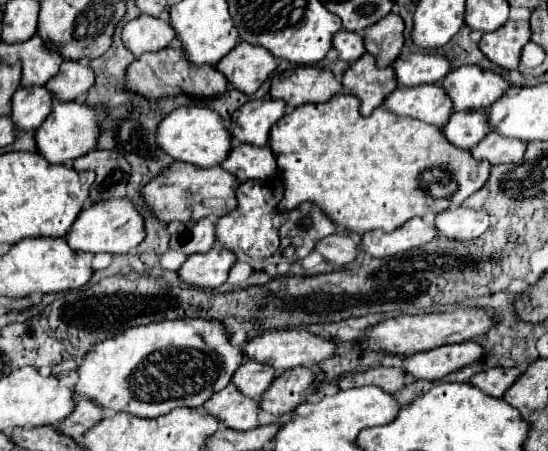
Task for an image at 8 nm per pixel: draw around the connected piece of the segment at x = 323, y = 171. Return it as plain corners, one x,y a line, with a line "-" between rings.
334,95
326,103
306,103
288,111
270,129
268,145
276,157
278,171
282,171
282,201
280,213
294,211
302,203
314,203
320,211
350,235
368,231
392,231
412,217
432,217
448,207
458,207
466,197
476,193
488,179
488,161
476,161
468,151
448,145
440,137
438,127
410,117
388,113
384,107
362,117
358,113
360,99
354,95

